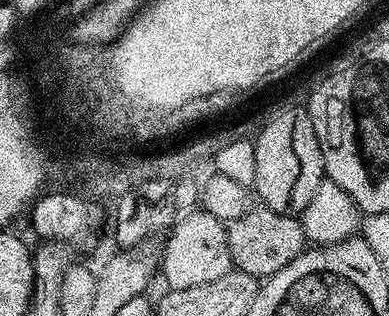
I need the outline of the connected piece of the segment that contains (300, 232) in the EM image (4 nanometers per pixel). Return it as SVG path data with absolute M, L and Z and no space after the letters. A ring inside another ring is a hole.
M263 206L253 207L234 222L226 225L230 242L230 258L235 271L245 272L257 278L267 278L282 270L306 248L304 227L294 216L283 216Z

